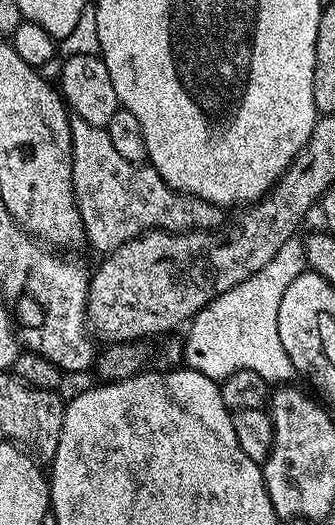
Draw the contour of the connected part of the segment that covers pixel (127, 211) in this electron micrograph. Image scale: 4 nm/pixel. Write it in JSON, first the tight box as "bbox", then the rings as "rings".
{"bbox":[70,118,217,253],"rings":[[[73,118],[71,120],[70,133],[72,134],[72,188],[74,189],[74,197],[76,198],[76,204],[78,205],[78,213],[80,214],[80,220],[84,226],[84,237],[87,246],[92,246],[94,250],[100,251],[99,253],[107,253],[118,249],[126,241],[130,241],[134,237],[143,235],[146,231],[199,231],[207,228],[209,225],[217,222],[215,210],[209,209],[207,206],[201,204],[198,197],[193,195],[183,195],[181,191],[176,191],[170,185],[166,185],[166,181],[162,181],[162,177],[154,170],[147,162],[143,163],[131,163],[125,161],[122,156],[114,150],[114,145],[110,141],[107,130],[98,125],[90,125],[90,121],[82,121],[81,119]]]}

